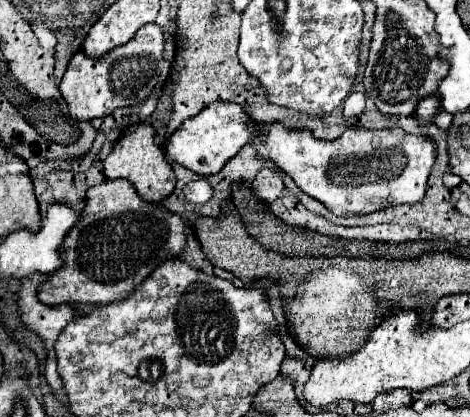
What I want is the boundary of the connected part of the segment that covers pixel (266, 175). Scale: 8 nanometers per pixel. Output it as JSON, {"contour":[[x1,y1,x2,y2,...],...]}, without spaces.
{"contour":[[263,168,253,180,253,194,263,202,275,202,283,192,283,180,275,170]]}

